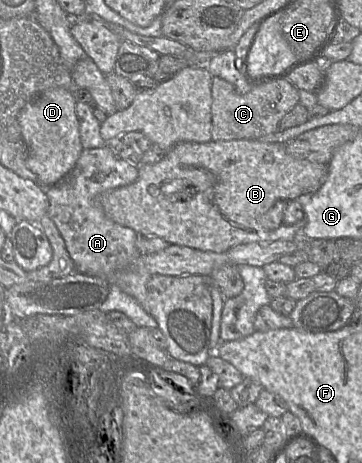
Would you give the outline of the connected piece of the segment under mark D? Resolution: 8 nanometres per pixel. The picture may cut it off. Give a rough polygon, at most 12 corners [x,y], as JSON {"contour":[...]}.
{"contour":[[50,88],[18,122],[44,189],[82,153],[72,91]]}

